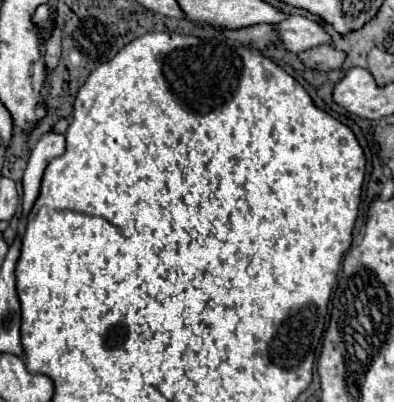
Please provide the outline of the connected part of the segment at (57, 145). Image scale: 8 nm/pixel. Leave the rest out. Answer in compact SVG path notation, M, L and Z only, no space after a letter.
M53 129L49 133L45 133L35 149L31 151L25 175L23 175L23 219L25 215L31 211L35 199L39 197L39 189L41 189L41 179L43 179L43 171L47 167L47 163L59 155L63 155L65 151L65 135L63 133L55 133Z

